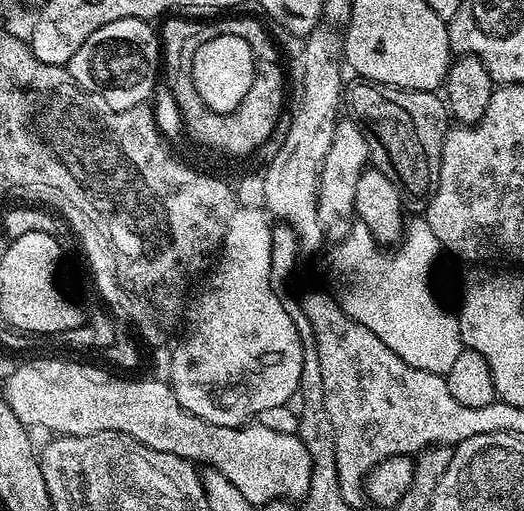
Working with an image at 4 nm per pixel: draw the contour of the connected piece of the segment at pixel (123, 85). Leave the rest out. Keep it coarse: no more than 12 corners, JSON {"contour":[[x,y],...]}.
{"contour":[[144,19],[95,29],[69,76],[105,109],[146,102],[159,35]]}

